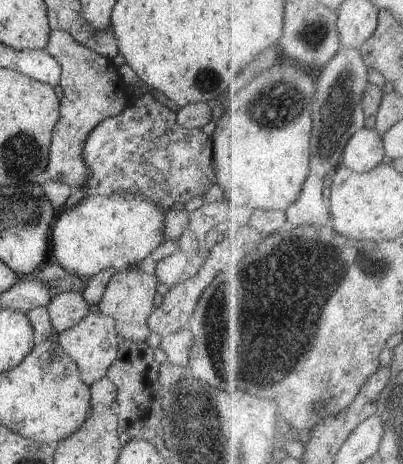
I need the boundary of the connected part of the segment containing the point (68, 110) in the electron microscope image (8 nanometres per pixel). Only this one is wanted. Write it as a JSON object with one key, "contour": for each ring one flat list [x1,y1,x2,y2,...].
{"contour":[[60,30,52,31,48,45,44,50,47,54,50,54,62,68,59,85,60,88,62,88,62,94,64,94,60,100,60,120,56,122,56,126,54,126,52,130,46,174,48,174,48,178,50,178,52,182,66,184,72,189,82,189,82,186,84,186,86,182,90,182,90,177,92,176,92,170,90,170,90,166,84,164,84,156,82,156,86,138,90,136,90,132,92,132,104,118,118,116,118,114,131,103,130,95,133,93,133,90,124,82,120,74,118,74,118,69,113,65,112,61,85,48,68,34,68,32]]}

